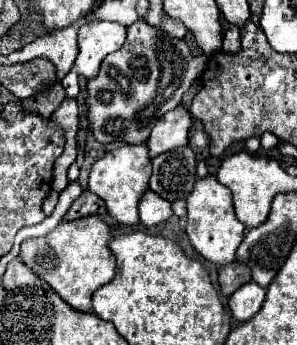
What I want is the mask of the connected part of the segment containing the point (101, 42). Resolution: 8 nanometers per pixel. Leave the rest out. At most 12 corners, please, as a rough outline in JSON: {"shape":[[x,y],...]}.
{"shape":[[111,21],[79,29],[79,57],[61,79],[67,97],[79,95],[79,77],[125,41],[125,27]]}

